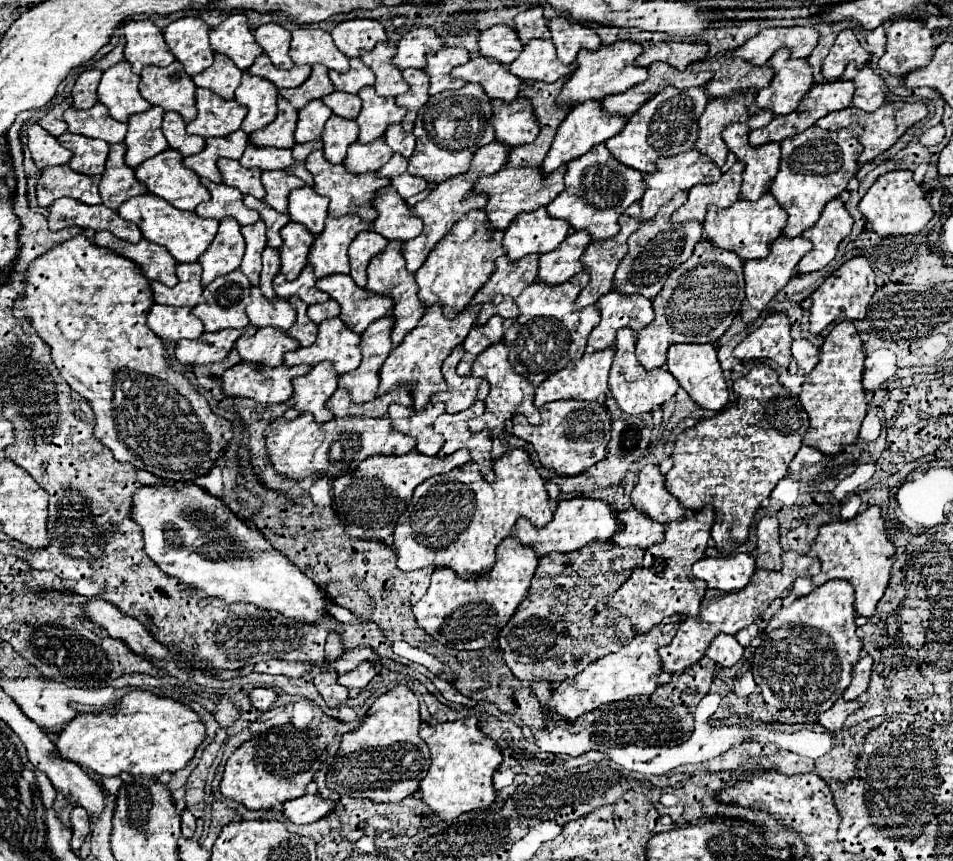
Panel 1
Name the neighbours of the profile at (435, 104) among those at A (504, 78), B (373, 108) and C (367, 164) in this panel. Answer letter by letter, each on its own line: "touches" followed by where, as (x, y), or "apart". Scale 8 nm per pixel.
A: touches (481, 87)
B: touches (389, 126)
C: touches (388, 146)

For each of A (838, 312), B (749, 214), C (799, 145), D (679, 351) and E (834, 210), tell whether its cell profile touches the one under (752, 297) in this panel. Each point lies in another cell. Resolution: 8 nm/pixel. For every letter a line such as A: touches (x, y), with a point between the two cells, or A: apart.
A: apart
B: touches (768, 253)
C: touches (791, 237)
D: apart
E: touches (804, 253)

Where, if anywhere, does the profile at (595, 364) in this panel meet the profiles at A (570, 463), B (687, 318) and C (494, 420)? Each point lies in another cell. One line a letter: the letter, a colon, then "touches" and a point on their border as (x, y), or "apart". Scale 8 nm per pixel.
A: touches (567, 399)
B: apart
C: touches (533, 399)

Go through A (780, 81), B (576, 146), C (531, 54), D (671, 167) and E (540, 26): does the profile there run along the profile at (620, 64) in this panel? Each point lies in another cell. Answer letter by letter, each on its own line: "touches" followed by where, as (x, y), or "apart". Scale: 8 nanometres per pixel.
A: apart
B: touches (584, 102)
C: touches (574, 70)
D: apart
E: apart

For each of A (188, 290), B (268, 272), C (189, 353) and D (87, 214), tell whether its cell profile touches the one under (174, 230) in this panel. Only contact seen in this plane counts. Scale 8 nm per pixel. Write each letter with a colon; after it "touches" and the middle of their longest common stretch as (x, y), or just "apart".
A: touches (187, 262)
B: apart
C: apart
D: touches (132, 222)

